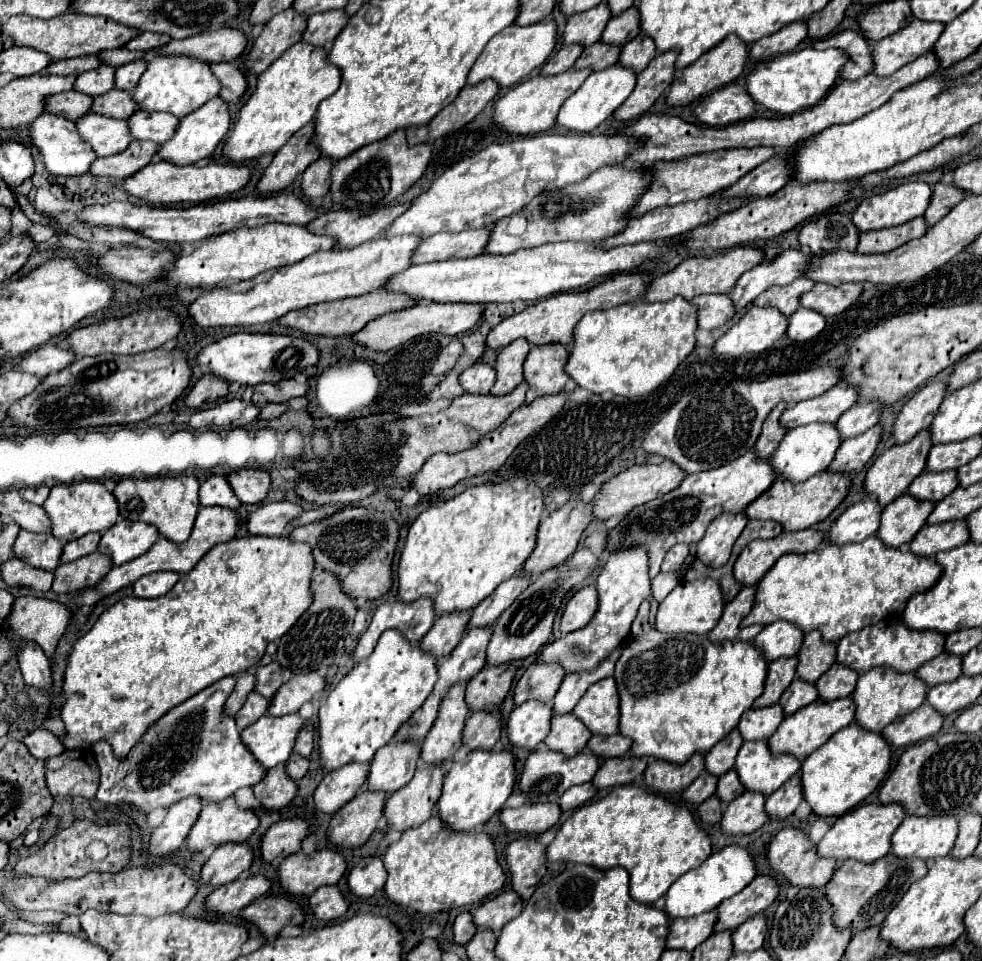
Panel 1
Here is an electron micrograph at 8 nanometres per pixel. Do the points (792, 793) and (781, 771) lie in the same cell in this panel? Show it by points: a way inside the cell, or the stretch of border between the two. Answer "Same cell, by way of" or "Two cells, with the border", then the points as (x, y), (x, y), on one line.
Two cells, with the border (767, 796), (774, 793), (774, 791), (777, 791), (784, 783), (787, 783), (788, 779), (792, 778), (792, 775), (801, 772)

